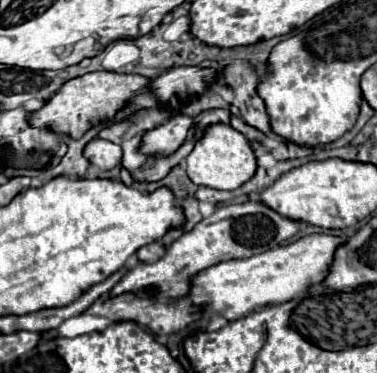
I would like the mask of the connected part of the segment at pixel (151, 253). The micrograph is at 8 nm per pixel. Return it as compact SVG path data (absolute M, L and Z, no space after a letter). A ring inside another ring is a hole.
M150 243L150 245L144 245L140 251L138 251L138 261L142 263L156 263L162 255L164 255L164 247L160 243Z

